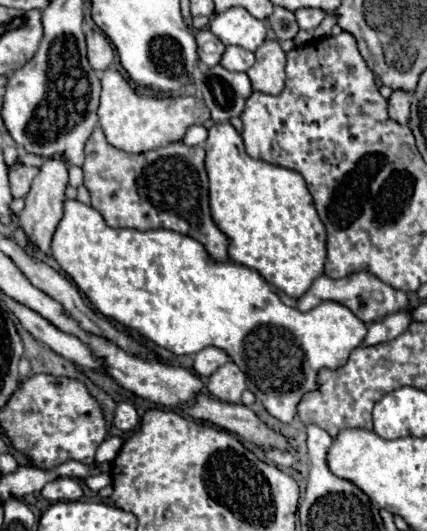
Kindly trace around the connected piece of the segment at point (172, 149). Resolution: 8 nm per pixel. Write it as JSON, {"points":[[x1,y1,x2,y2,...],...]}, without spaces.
{"points":[[100,126,86,142,84,186,110,228,152,230,166,228,198,240,214,262,228,260,228,238,214,224,208,204,208,176,204,166,204,148,174,142,144,154,126,154,106,142]]}

